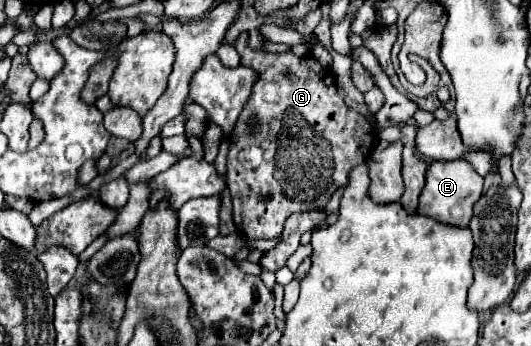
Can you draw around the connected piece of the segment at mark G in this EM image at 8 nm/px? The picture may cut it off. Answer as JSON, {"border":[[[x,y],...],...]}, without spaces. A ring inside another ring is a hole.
{"border":[[[243,31],[233,43],[223,41],[237,49],[241,65],[255,69],[259,81],[251,93],[251,101],[243,107],[239,121],[235,123],[235,133],[231,137],[229,155],[227,155],[227,185],[233,197],[233,221],[245,237],[255,239],[277,239],[283,231],[283,223],[291,213],[307,209],[323,209],[331,195],[347,183],[349,171],[355,165],[365,163],[373,147],[373,129],[369,121],[347,107],[345,101],[337,95],[335,75],[331,67],[319,65],[311,55],[297,57],[295,53],[267,53],[261,49],[249,47],[249,33]],[[249,119],[257,121],[257,127],[249,129]],[[259,191],[269,191],[269,199],[259,199]]]}

